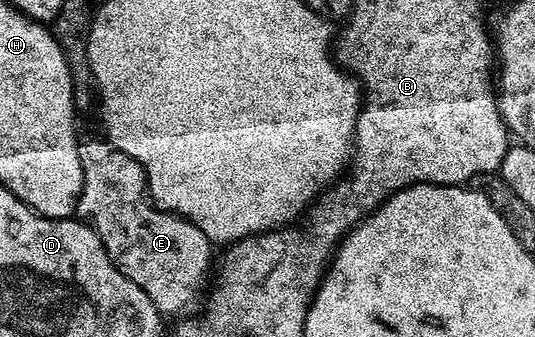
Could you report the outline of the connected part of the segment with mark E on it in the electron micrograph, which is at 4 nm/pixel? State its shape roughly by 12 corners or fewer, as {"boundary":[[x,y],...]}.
{"boundary":[[81,140],[75,216],[161,315],[194,308],[212,242],[144,168]]}

